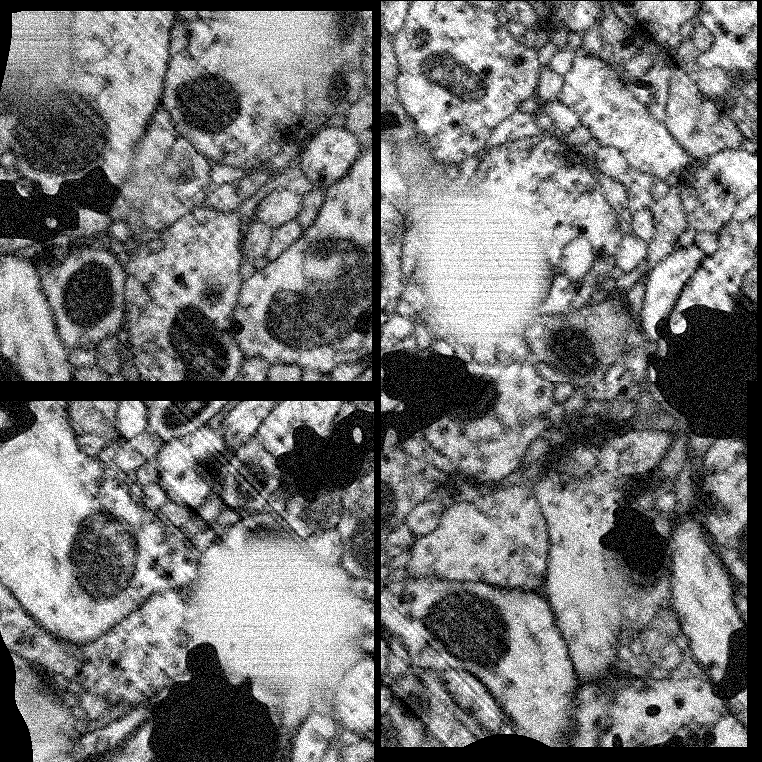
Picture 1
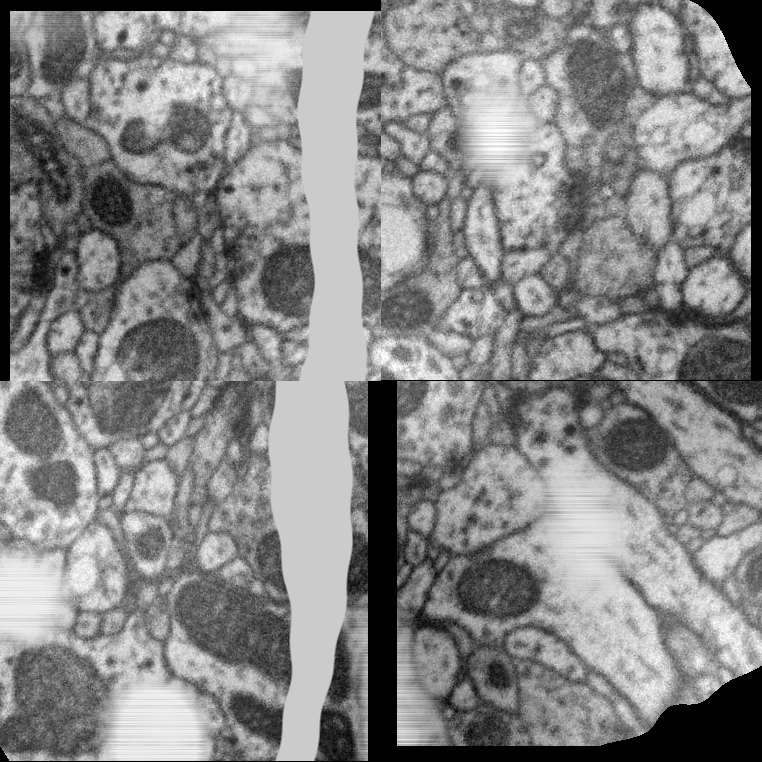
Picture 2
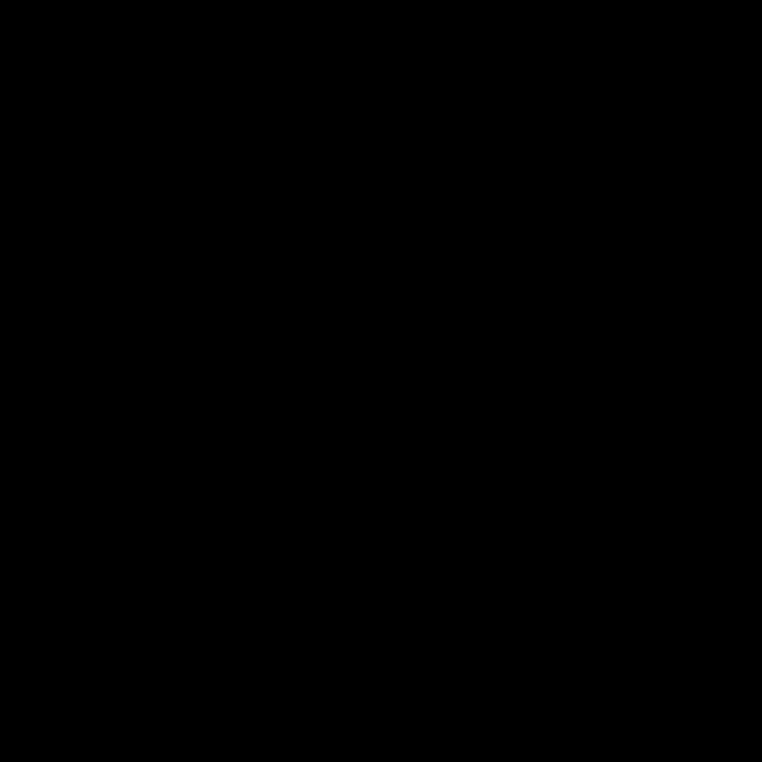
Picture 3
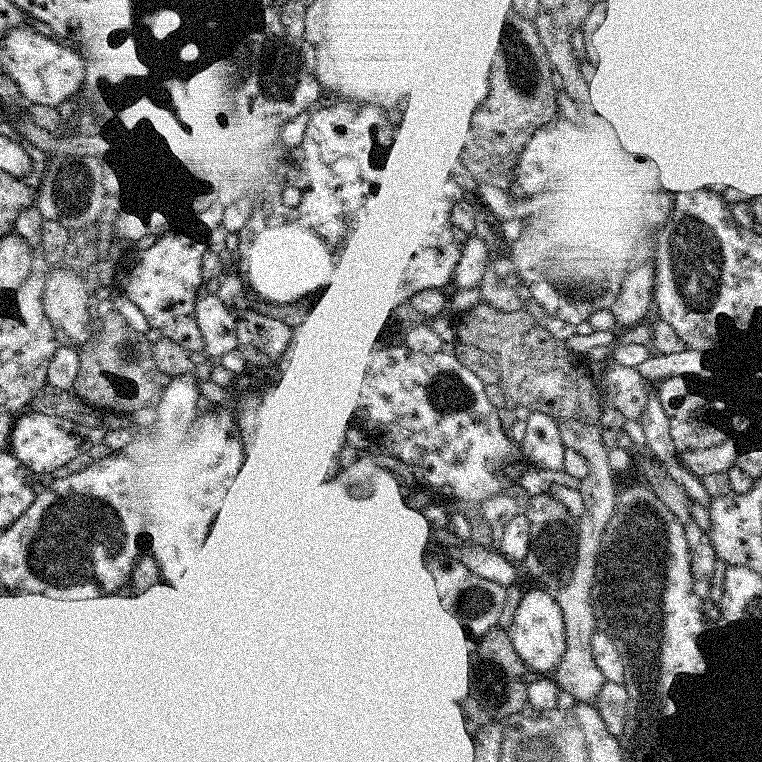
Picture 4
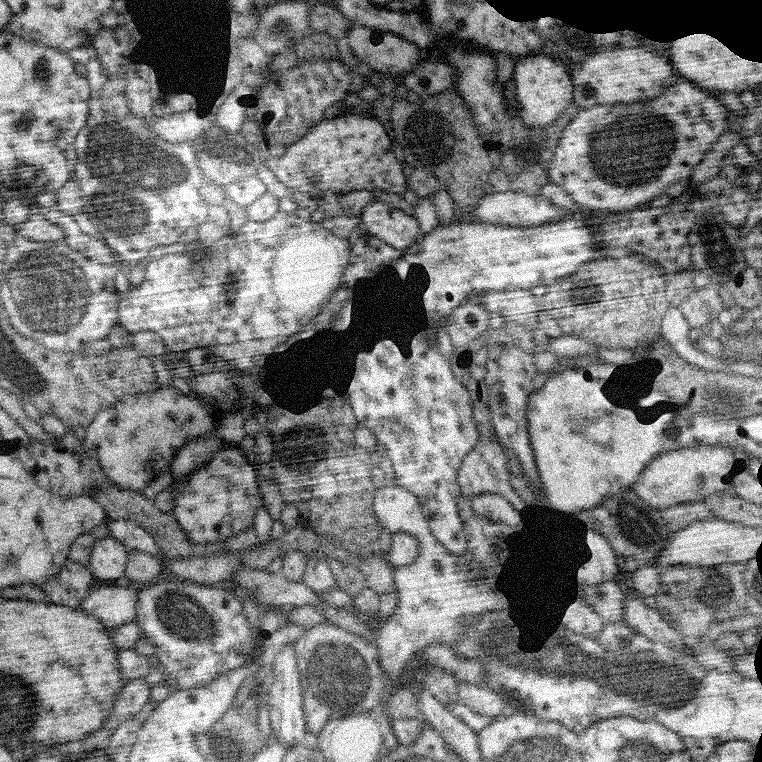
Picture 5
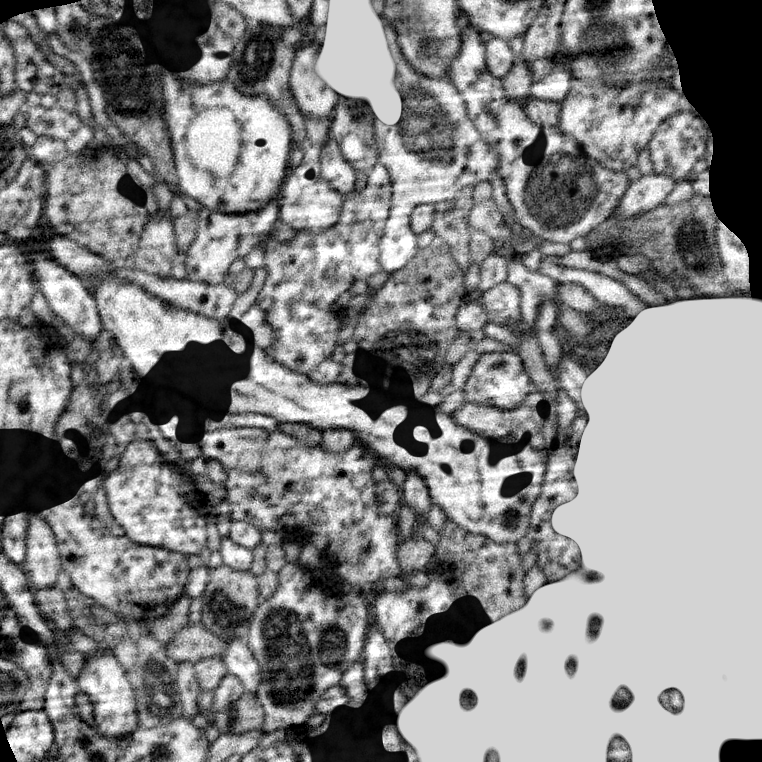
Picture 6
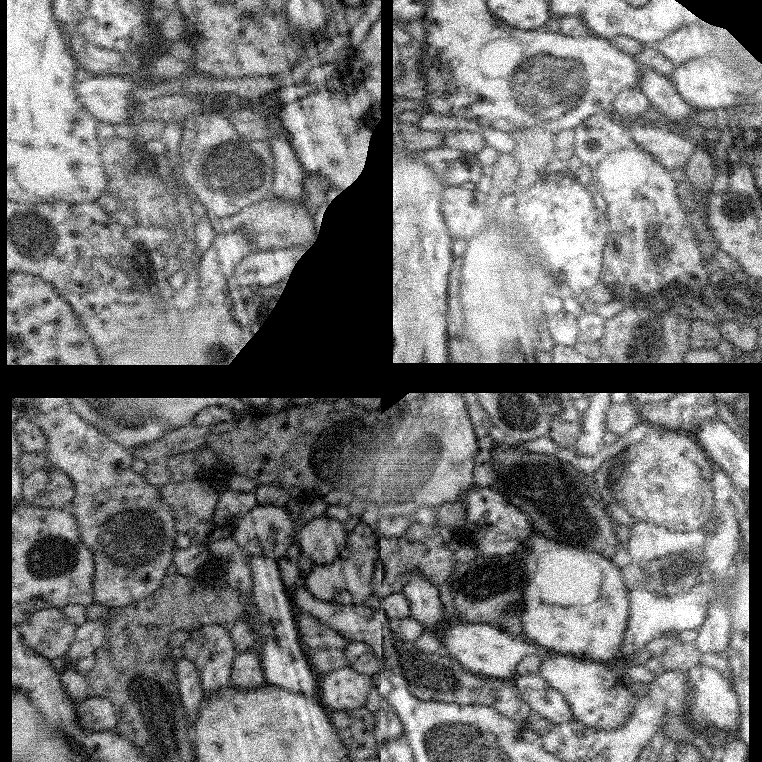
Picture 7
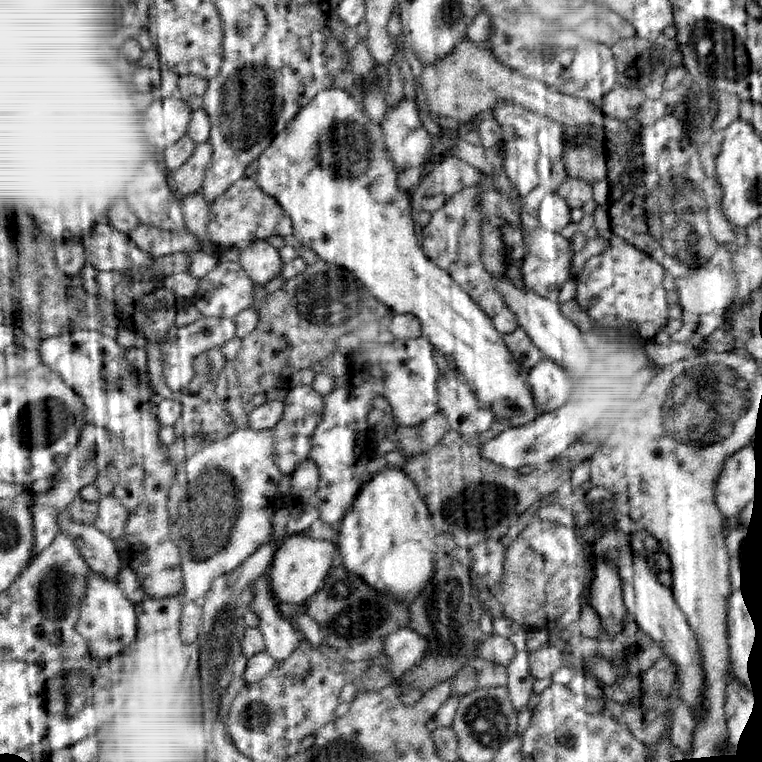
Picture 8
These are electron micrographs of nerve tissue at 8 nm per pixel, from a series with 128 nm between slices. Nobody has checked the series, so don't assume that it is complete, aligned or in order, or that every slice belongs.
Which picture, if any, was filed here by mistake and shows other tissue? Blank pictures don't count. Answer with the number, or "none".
none

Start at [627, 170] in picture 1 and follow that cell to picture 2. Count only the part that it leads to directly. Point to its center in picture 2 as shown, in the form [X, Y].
[415, 147]

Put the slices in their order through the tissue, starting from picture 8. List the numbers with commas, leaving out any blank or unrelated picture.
8, 7, 6, 5, 4, 2, 1

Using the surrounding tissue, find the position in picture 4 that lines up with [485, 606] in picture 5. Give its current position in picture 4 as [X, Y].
[609, 546]

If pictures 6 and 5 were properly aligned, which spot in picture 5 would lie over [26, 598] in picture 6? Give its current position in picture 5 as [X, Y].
[340, 0]

